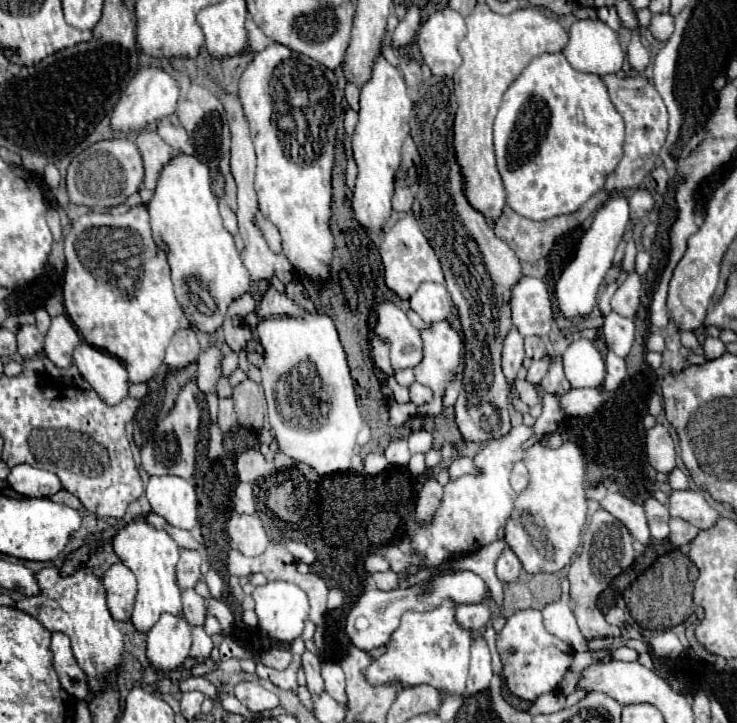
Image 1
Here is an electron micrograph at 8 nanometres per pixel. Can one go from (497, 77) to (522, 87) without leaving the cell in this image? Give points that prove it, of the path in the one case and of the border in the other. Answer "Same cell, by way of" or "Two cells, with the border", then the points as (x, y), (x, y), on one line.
Two cells, with the border (496, 162), (493, 126), (505, 92), (513, 83), (513, 80), (531, 63), (531, 60), (547, 52), (562, 52)

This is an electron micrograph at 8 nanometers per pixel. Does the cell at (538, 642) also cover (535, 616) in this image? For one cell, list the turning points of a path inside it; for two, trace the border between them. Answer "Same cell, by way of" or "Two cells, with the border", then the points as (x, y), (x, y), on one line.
Same cell, by way of (535, 629)

